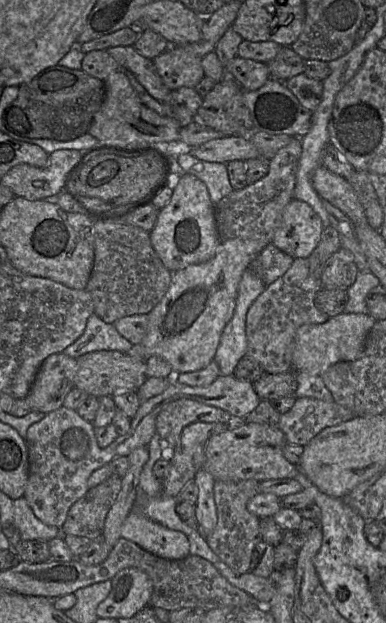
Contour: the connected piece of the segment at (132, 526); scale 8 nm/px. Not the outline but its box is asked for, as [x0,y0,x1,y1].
[120,502,190,560]

